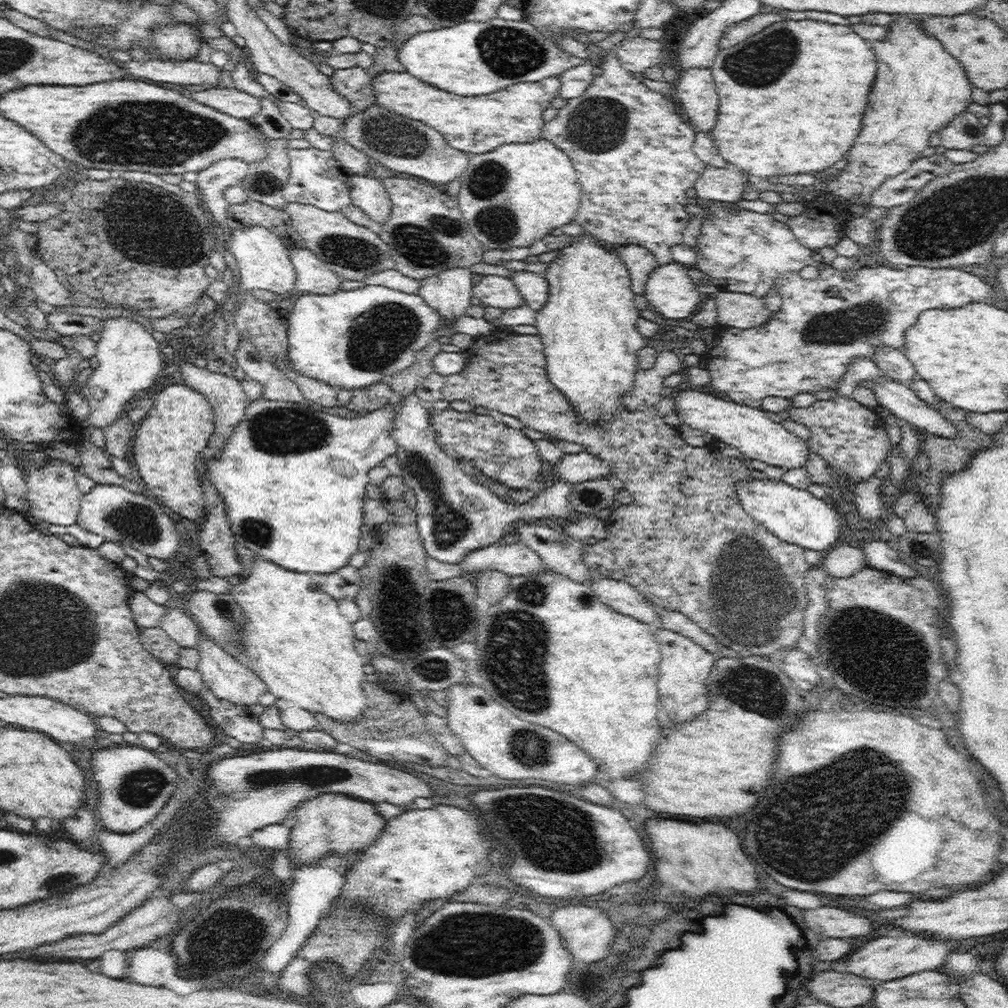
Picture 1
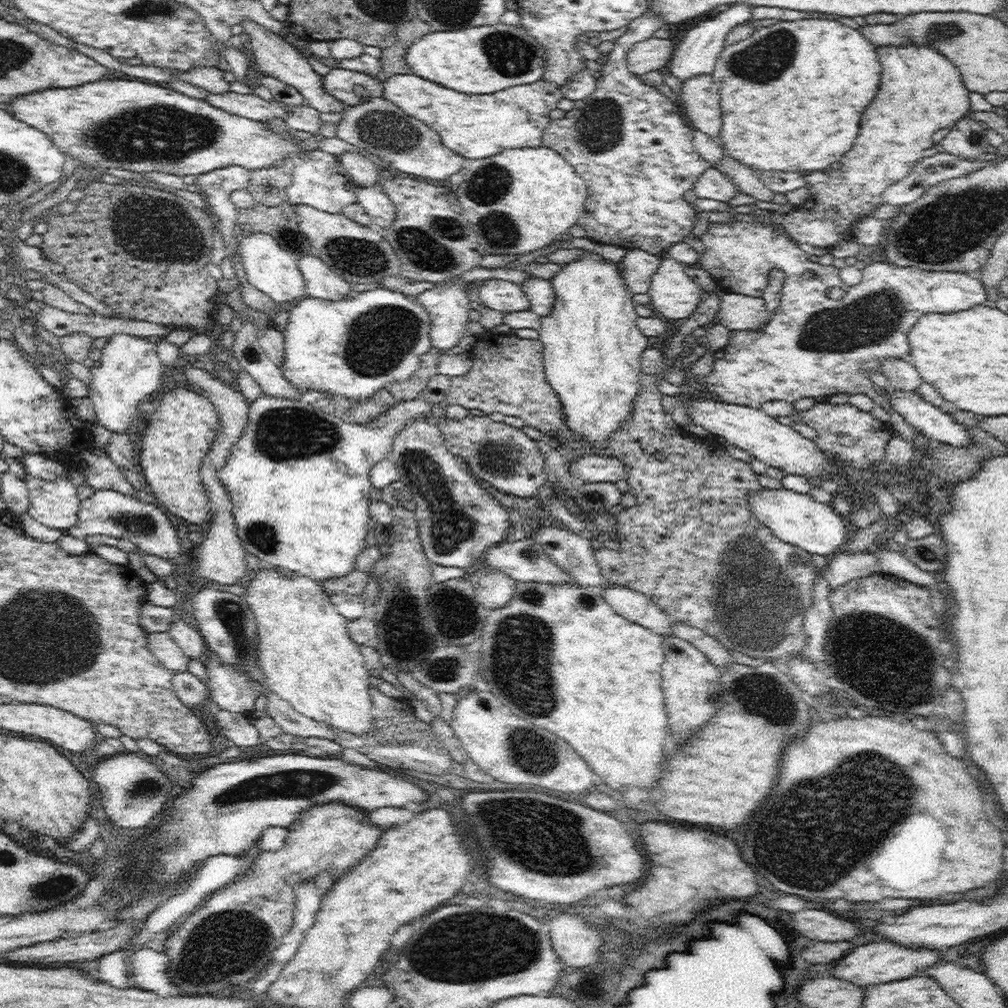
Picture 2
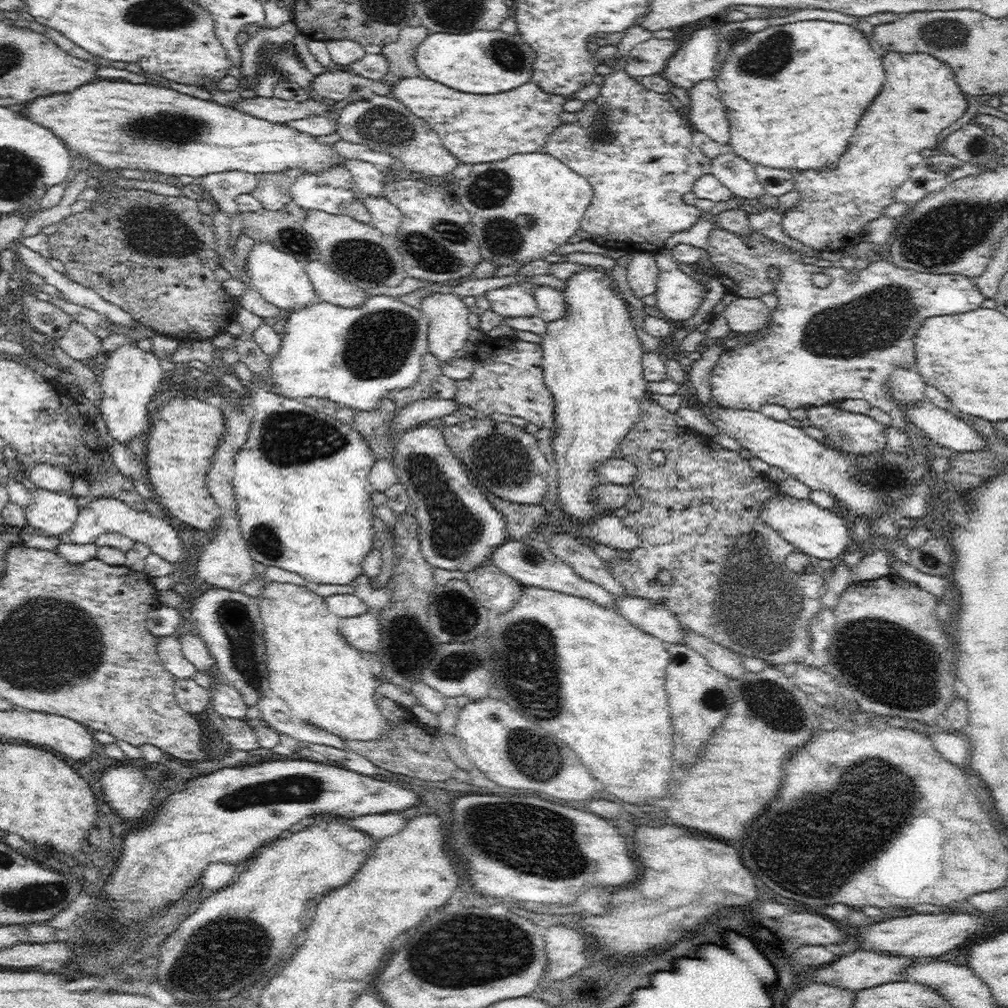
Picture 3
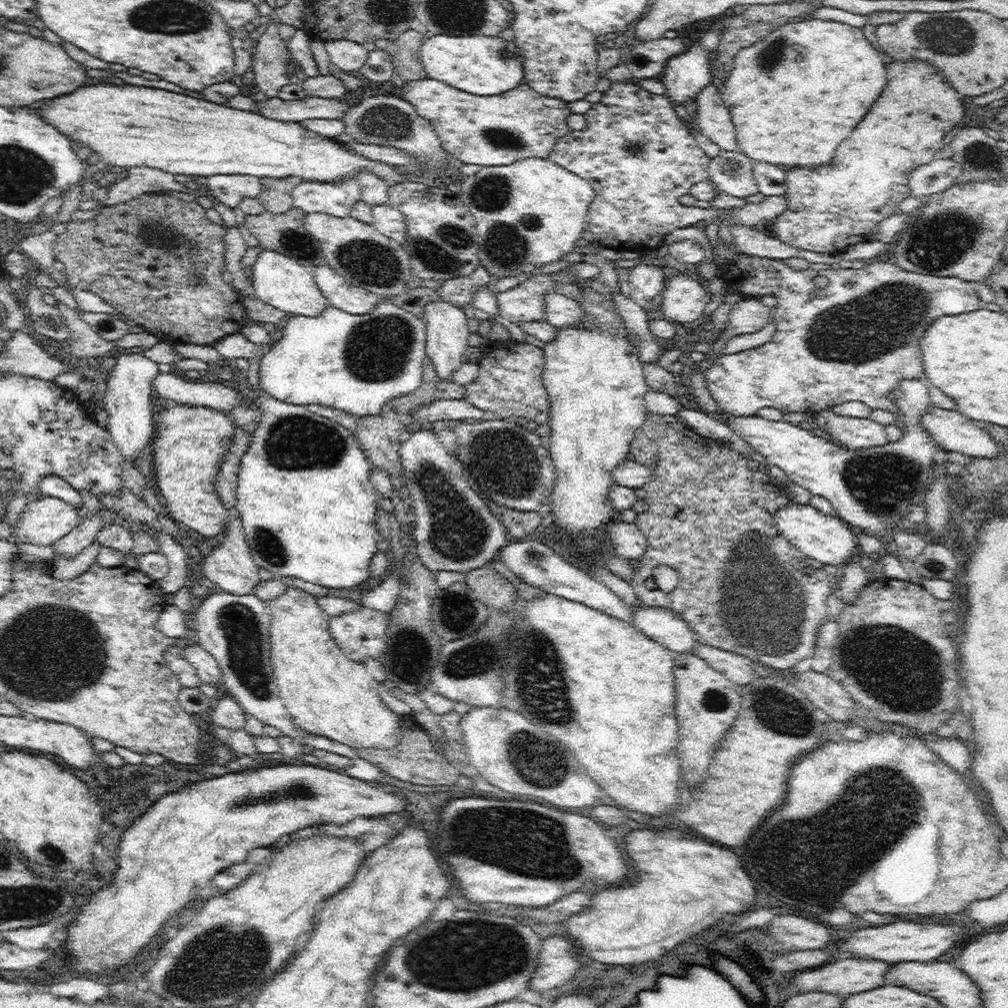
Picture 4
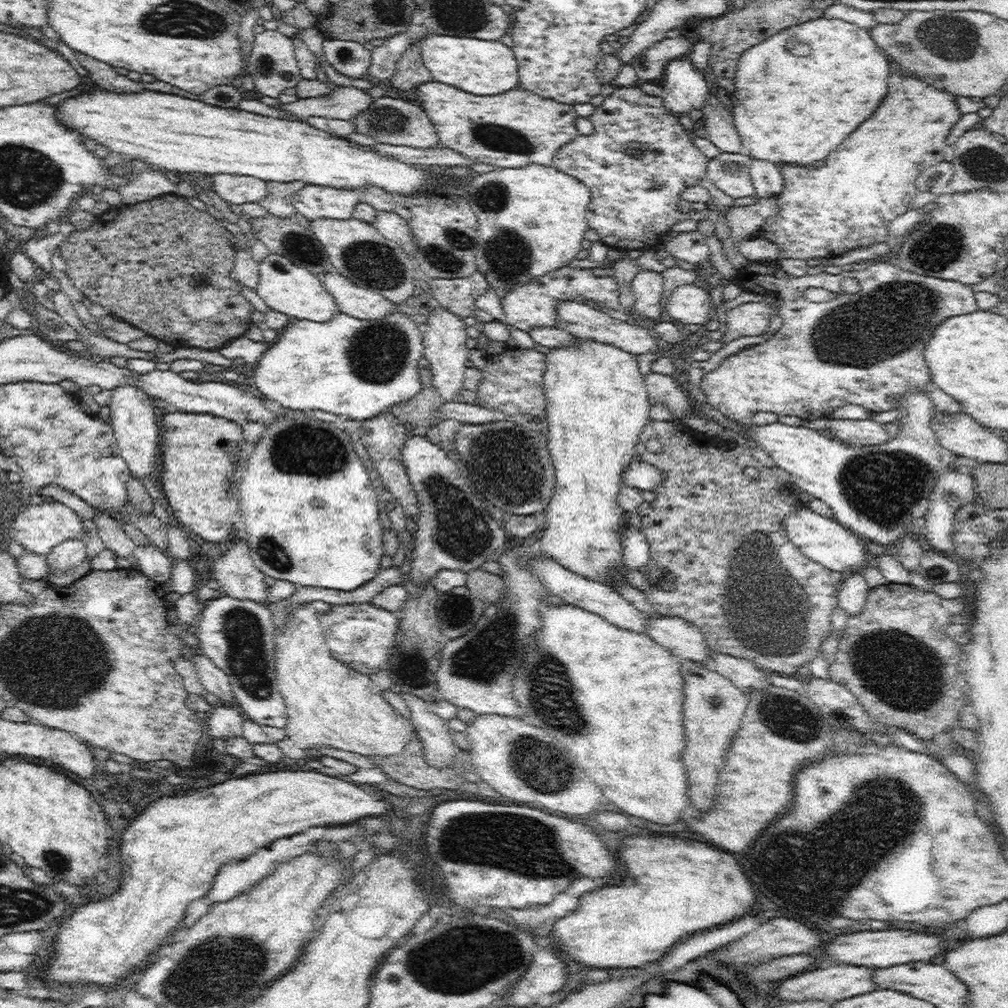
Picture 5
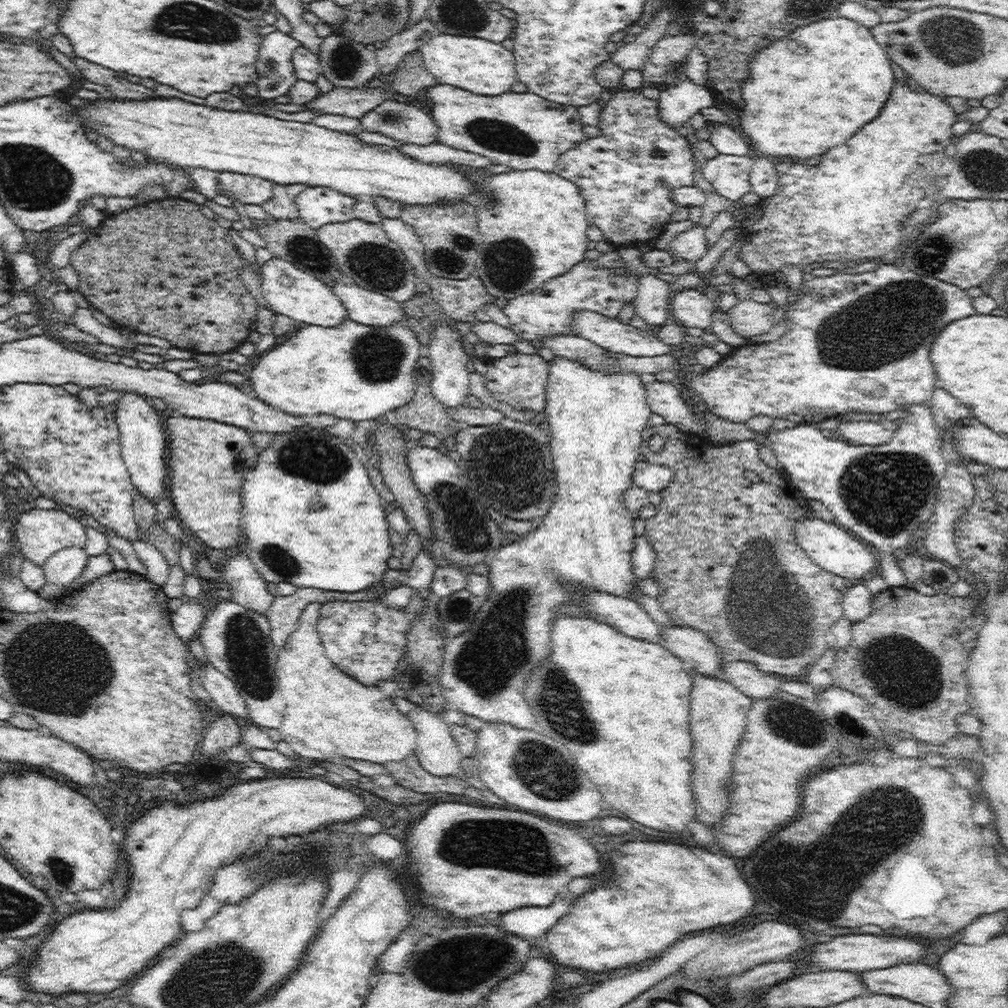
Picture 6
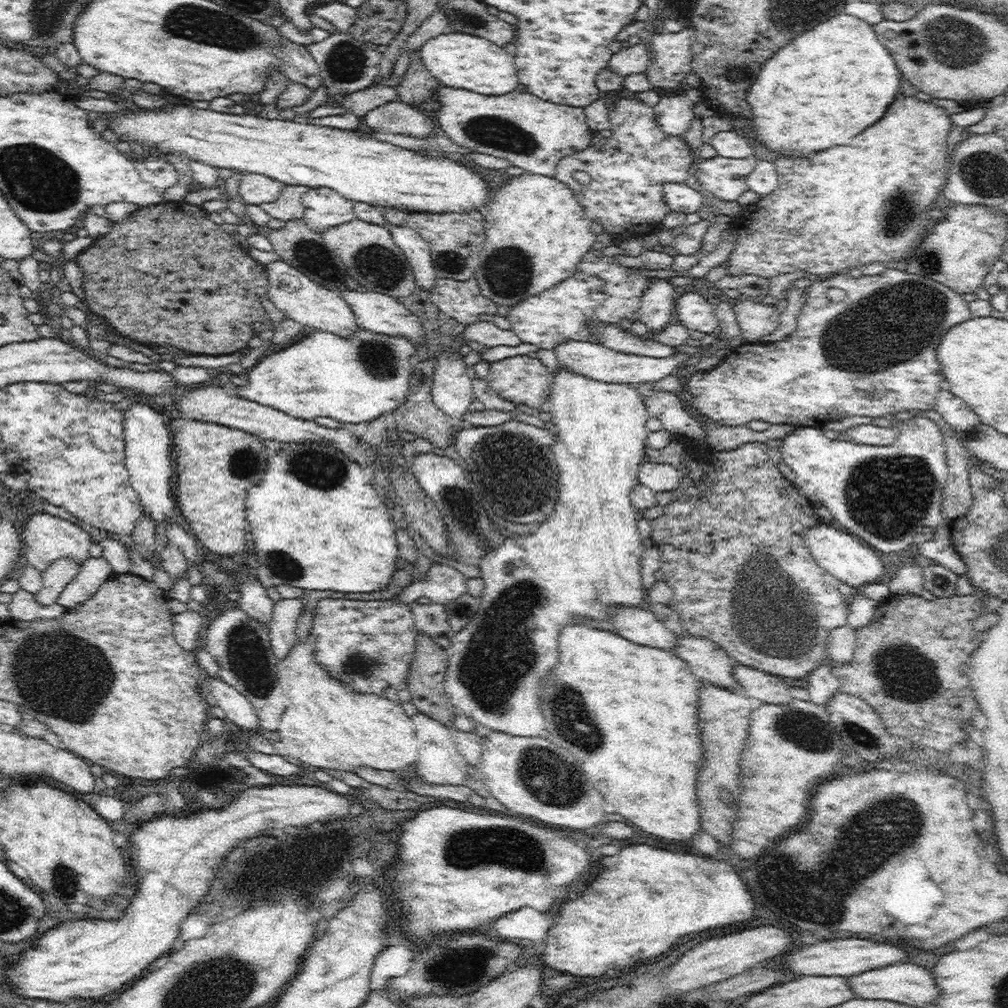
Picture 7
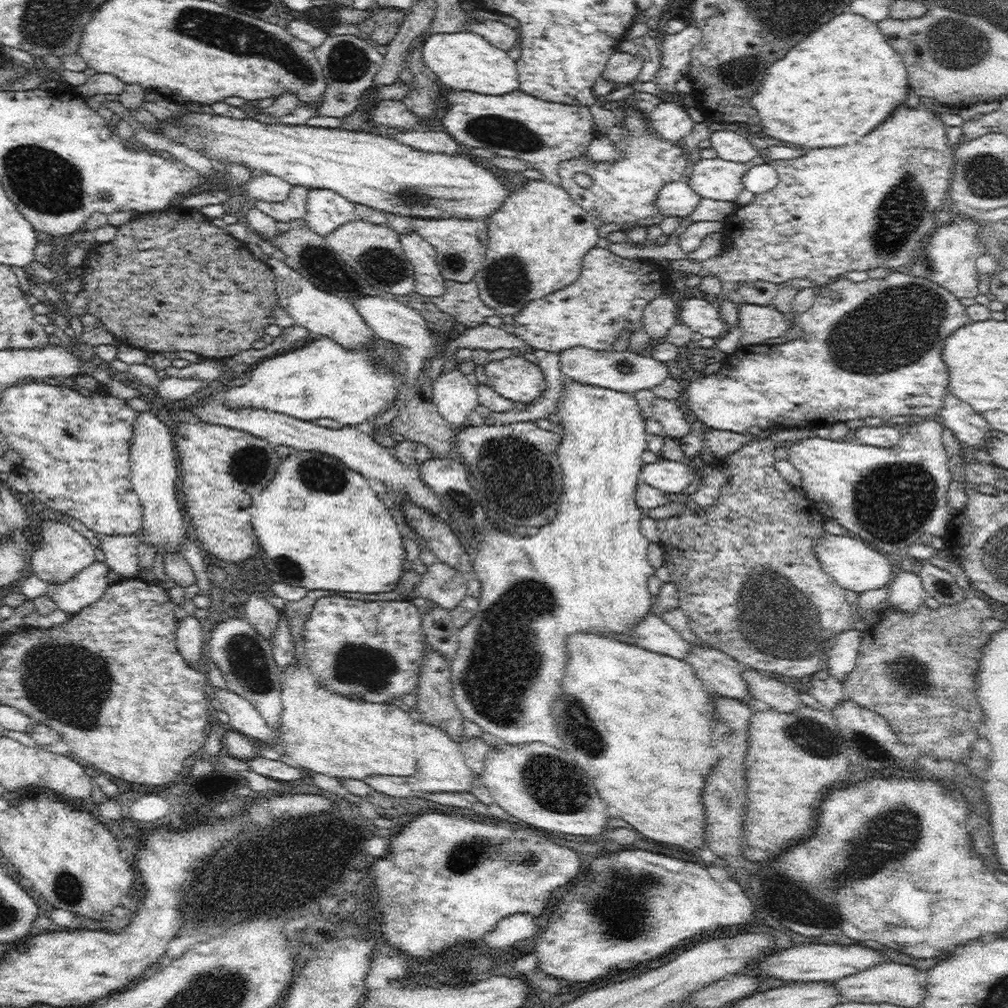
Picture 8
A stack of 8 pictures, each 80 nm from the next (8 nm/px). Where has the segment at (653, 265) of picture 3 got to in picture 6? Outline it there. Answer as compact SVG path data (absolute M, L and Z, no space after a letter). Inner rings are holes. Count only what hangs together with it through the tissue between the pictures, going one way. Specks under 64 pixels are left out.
M655 275L640 276L633 300L635 316L640 316L651 330L662 326L668 320L671 301L668 283Z

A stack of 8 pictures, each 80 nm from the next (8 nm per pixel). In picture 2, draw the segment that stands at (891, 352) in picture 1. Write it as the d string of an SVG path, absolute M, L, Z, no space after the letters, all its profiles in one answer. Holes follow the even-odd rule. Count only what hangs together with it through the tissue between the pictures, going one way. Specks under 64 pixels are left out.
M885 358L881 364L881 372L888 378L888 389L894 391L917 392L918 385L923 381L916 367L906 358Z

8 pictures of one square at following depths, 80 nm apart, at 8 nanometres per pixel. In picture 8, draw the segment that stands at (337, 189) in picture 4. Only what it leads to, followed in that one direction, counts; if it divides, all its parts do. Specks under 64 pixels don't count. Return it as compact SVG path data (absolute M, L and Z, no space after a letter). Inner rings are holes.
M309 189L304 219L308 226L325 237L346 222L355 221L355 203L330 189Z

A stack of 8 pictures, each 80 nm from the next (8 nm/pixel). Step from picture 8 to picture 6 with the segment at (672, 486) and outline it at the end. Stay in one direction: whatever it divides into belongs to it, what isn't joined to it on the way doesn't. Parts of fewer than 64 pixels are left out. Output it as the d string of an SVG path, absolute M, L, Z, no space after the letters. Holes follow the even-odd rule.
M645 459L638 460L632 473L633 485L640 486L648 492L662 492L664 488L670 486L672 480L674 480L674 474L671 469Z

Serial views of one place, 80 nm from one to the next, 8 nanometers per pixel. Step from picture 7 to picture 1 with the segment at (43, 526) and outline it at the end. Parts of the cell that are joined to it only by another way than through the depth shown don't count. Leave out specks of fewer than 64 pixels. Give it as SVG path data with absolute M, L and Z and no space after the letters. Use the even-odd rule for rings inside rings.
M51 458L46 468L36 468L25 472L27 500L30 503L31 515L50 524L70 526L77 522L83 493L78 489L76 468L69 461Z

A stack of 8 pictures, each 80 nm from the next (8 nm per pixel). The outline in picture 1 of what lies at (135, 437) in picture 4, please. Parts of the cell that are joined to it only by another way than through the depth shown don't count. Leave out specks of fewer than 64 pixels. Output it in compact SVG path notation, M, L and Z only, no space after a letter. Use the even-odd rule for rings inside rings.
M127 317L106 318L99 332L100 340L96 343L96 358L98 367L85 380L81 389L77 392L88 402L90 413L82 422L80 434L90 437L93 428L105 429L112 421L121 417L124 406L128 402L137 400L140 392L148 390L160 372L163 356L161 348L163 344L152 337L144 325Z

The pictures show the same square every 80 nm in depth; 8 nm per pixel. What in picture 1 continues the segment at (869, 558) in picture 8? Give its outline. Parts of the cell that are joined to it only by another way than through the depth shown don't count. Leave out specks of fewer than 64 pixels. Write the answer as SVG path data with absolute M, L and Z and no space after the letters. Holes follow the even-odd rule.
M752 479L738 482L736 495L745 513L774 534L779 541L812 550L832 550L841 542L842 510L830 505L826 500L816 498L807 489L798 490L782 480Z

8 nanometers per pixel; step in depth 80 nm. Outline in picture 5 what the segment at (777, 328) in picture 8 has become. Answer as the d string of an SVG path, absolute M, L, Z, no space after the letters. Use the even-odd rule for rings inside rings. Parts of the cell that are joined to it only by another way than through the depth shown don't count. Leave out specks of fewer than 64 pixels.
M764 301L737 304L727 312L727 324L721 338L723 345L740 336L756 336L768 331L775 306Z

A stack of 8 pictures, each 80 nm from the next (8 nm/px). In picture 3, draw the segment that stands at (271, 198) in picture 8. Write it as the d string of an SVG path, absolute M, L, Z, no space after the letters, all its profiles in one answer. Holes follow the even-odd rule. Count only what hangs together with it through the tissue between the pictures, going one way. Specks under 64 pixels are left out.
M222 171L203 176L202 193L231 218L239 213L236 197L257 187L257 175L248 171Z

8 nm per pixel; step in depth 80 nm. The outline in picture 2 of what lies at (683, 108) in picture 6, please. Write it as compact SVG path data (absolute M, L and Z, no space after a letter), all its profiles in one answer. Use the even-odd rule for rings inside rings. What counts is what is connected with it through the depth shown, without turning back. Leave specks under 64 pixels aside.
M732 4L730 8L720 12L714 18L697 22L694 24L696 28L692 28L686 38L682 38L679 44L675 44L676 48L670 60L670 73L672 73L680 81L692 78L697 74L712 74L720 54L725 50L725 39L728 32L738 24L749 22L752 17L752 8L748 4Z

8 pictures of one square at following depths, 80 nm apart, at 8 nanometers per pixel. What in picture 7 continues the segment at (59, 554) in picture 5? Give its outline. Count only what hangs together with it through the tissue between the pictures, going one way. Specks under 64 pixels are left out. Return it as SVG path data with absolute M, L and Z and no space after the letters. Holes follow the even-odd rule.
M70 557L54 561L41 574L43 585L36 594L38 603L43 604L43 606L52 606L52 603L56 603L60 592L76 576L79 568L80 565L74 559L70 559Z

